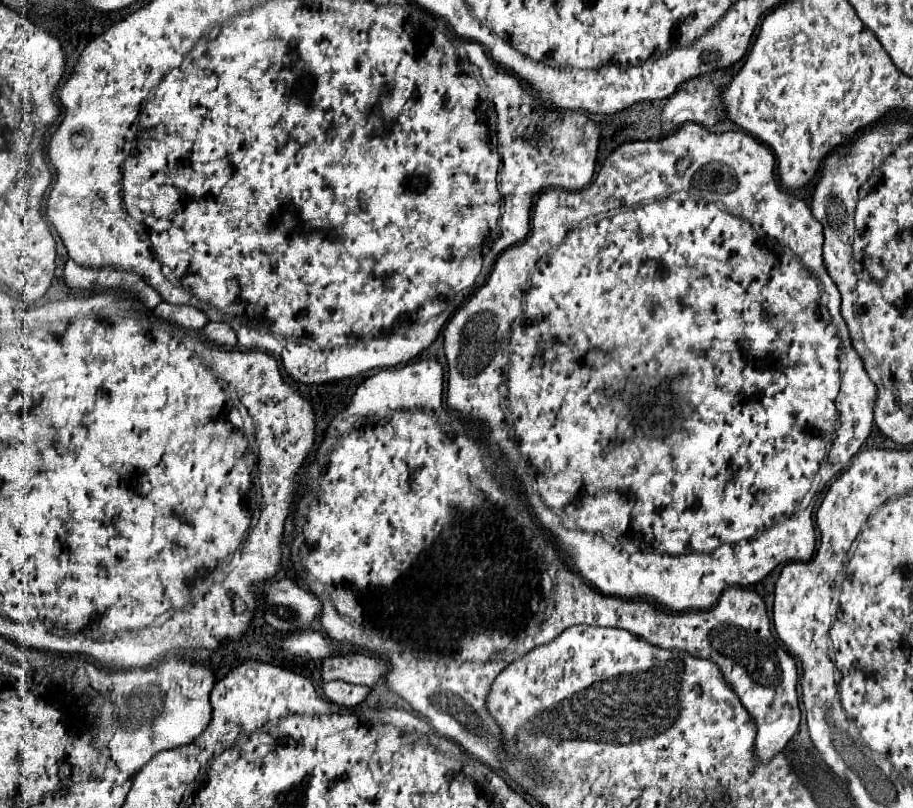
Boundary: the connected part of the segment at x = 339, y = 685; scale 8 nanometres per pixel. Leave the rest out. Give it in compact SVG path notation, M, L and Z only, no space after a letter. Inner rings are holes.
M330 681L322 685L322 691L332 703L342 705L342 707L354 707L366 699L366 695L370 693L370 687L352 685L346 681Z

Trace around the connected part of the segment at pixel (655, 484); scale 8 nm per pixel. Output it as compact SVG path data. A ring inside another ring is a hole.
M684 123L676 133L668 135L664 139L658 139L658 141L630 141L626 145L620 145L618 149L614 149L606 157L606 161L604 161L598 177L588 187L584 187L584 189L580 189L576 193L574 191L566 191L566 189L546 189L538 197L536 207L534 207L534 217L532 217L532 229L530 229L528 237L522 243L518 243L514 247L508 247L498 257L498 261L496 261L496 265L494 265L488 281L476 291L476 295L470 297L470 301L464 307L460 307L454 313L454 317L444 327L444 351L446 351L446 359L448 359L448 407L454 413L458 413L462 417L468 417L474 423L480 423L484 429L488 429L488 441L490 441L490 445L494 443L494 445L500 447L500 451L504 451L506 459L510 461L511 470L518 478L521 487L523 485L523 491L527 498L530 499L530 503L532 503L538 519L542 521L542 525L552 531L552 535L556 537L562 553L566 553L566 557L570 557L570 561L576 567L576 571L586 581L590 581L596 589L600 589L604 595L626 597L626 599L636 599L636 597L638 599L648 599L652 603L658 603L658 607L664 605L662 609L668 609L672 613L676 613L676 611L700 611L700 609L710 609L718 601L718 597L722 595L722 591L726 587L732 587L732 585L738 585L738 587L754 585L754 583L762 581L776 565L780 565L784 561L808 561L814 555L814 549L816 549L816 531L814 531L814 525L812 525L814 523L812 521L812 509L814 509L818 494L836 475L840 475L850 465L850 459L858 453L858 449L862 447L862 443L866 441L866 437L872 431L872 423L874 423L874 419L872 419L872 405L874 405L874 399L876 399L876 385L870 381L860 355L852 347L848 327L846 327L846 323L844 323L844 319L840 315L840 293L838 293L838 287L834 285L834 281L830 279L830 275L826 273L826 267L824 267L824 261L822 261L822 241L824 241L824 237L822 237L822 225L820 225L820 221L814 219L810 207L802 199L790 195L788 191L784 191L778 185L778 181L774 177L774 163L776 161L774 161L772 151L766 145L762 145L758 139L754 139L752 135L748 135L744 131L730 131L730 133L716 135L716 133L708 133L704 127L700 127L696 123ZM506 341L508 341L508 351L510 351L510 365L508 367L506 367Z

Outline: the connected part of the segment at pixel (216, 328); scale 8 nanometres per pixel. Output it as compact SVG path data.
M206 323L202 329L204 339L220 345L220 347L236 347L236 333L226 323Z

